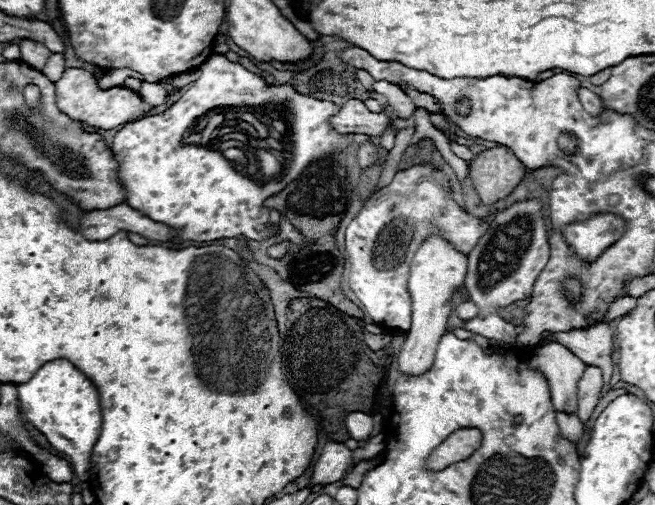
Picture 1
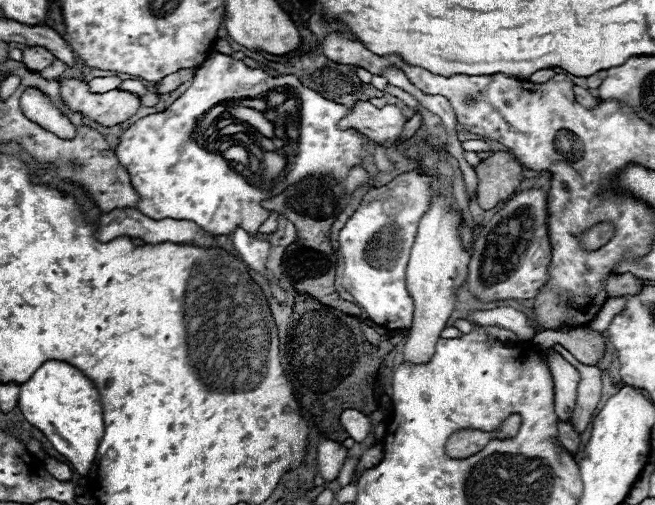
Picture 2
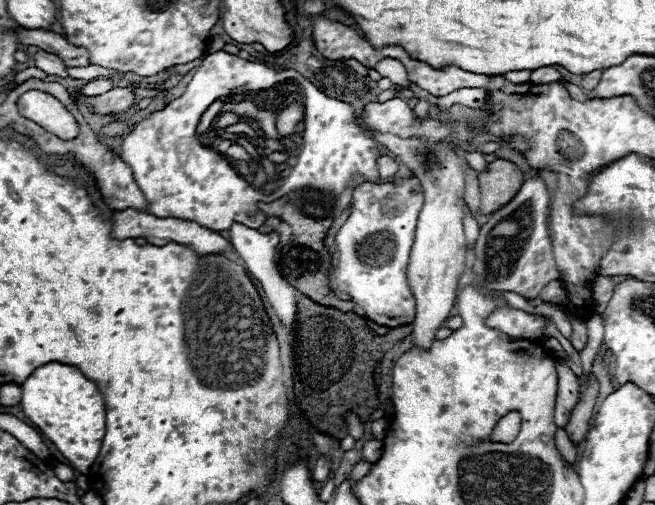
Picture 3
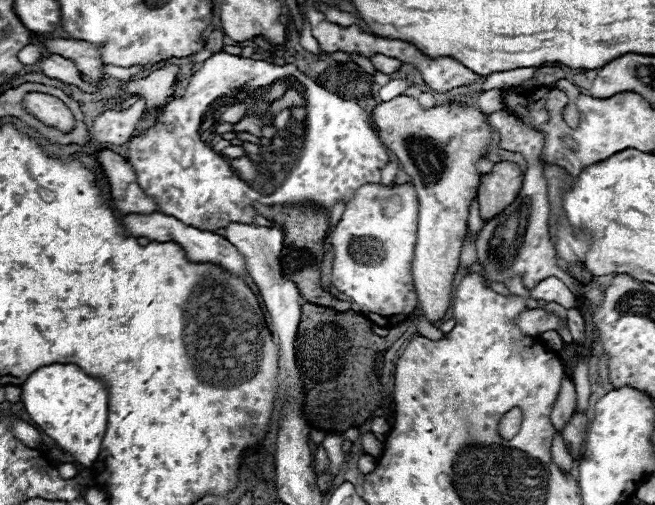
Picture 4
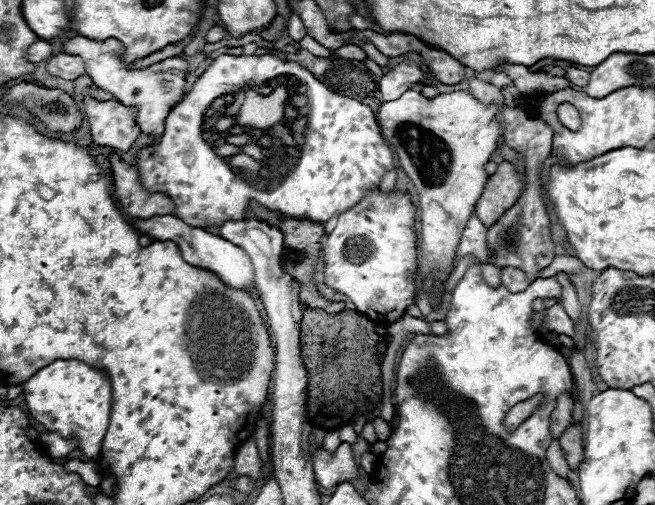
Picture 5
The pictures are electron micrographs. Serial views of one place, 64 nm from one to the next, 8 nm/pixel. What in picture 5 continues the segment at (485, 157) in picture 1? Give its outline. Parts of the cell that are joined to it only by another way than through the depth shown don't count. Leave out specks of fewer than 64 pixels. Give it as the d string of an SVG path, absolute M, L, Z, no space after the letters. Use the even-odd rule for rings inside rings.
M510 162L498 164L496 174L486 180L484 192L476 202L476 216L480 222L490 228L498 218L516 204L520 192L524 188L522 174Z

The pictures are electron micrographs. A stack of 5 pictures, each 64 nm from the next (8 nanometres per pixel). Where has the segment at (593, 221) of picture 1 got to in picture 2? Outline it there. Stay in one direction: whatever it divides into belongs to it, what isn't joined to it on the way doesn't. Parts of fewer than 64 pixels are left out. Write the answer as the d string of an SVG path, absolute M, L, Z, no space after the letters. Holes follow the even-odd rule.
M596 224L594 228L590 228L590 230L582 236L582 244L584 244L584 248L588 248L588 250L596 250L596 248L600 248L602 244L606 244L606 242L610 240L610 236L612 236L610 224Z

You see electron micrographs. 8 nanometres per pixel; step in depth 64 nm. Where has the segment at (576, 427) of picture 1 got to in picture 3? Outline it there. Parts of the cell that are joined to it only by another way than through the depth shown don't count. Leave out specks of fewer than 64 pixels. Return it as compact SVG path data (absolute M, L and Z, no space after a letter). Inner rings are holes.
M564 428L558 430L558 446L556 446L556 450L558 450L558 454L562 456L562 460L566 464L574 464L576 462L576 446L570 442L568 434L564 432Z

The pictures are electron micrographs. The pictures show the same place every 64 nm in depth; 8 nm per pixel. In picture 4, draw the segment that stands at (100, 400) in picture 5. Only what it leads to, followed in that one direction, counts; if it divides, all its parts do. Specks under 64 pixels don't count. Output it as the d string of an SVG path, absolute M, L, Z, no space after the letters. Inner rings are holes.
M48 364L30 374L20 386L22 402L30 418L54 438L74 460L88 468L100 452L108 422L108 390L100 378L88 376L76 364Z

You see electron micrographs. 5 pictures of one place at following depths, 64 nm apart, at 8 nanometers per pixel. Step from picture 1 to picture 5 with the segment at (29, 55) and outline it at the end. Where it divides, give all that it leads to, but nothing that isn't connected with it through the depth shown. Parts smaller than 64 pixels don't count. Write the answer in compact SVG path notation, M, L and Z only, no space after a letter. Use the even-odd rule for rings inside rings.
M56 54L56 56L52 56L46 62L46 70L52 76L60 76L60 78L66 78L66 80L74 80L74 78L78 78L78 76L84 74L86 66L84 66L84 60L78 58L78 56Z

